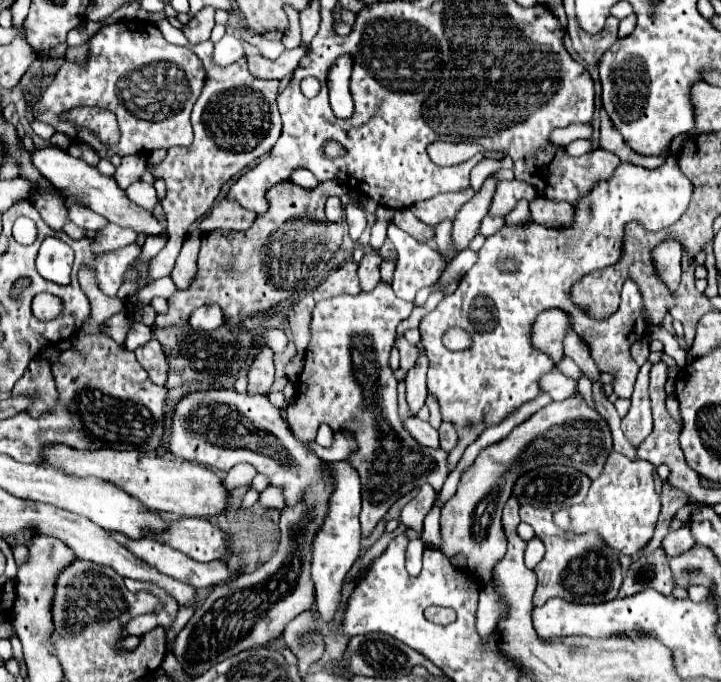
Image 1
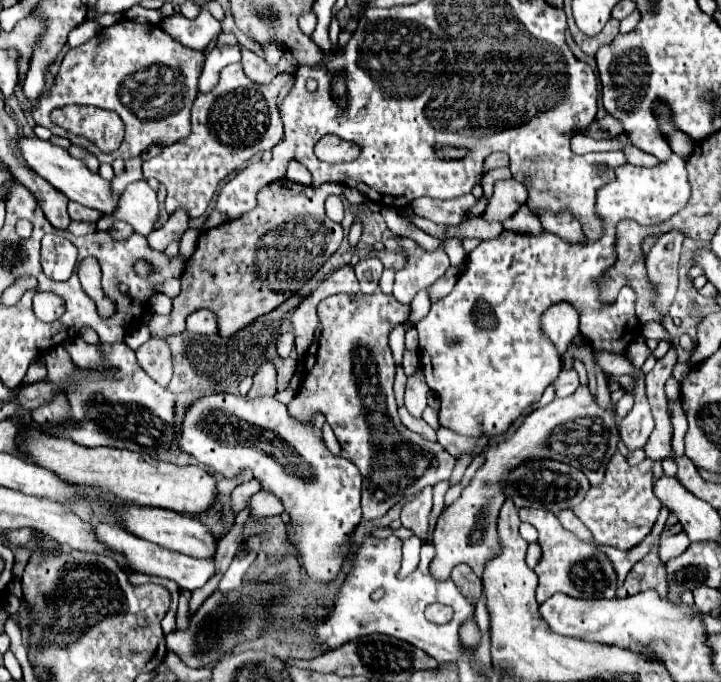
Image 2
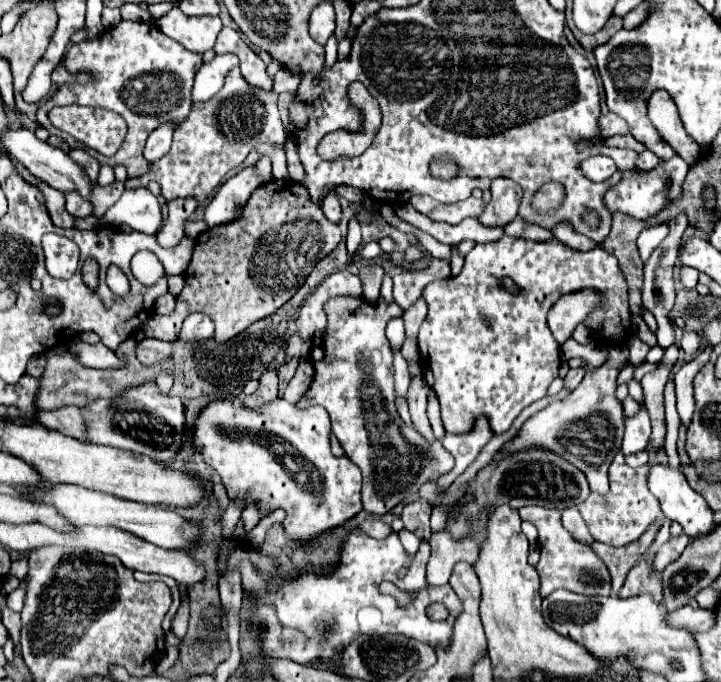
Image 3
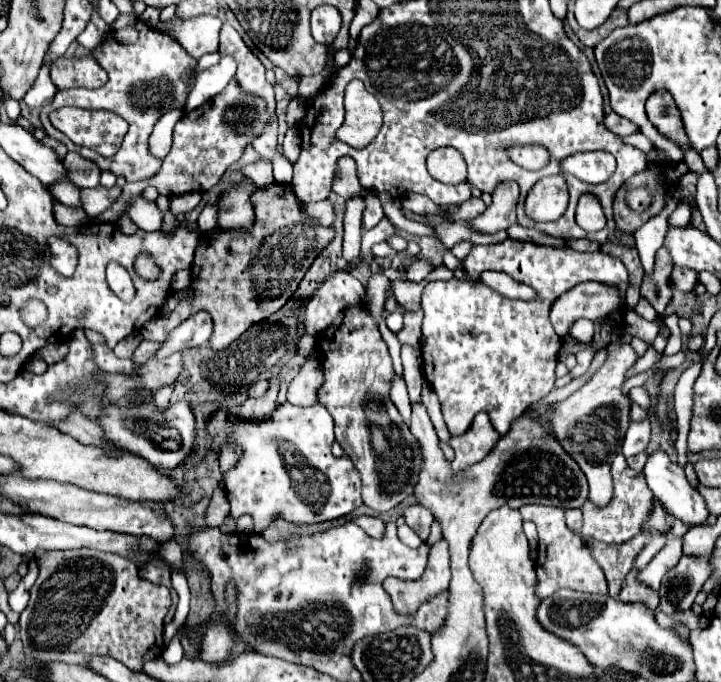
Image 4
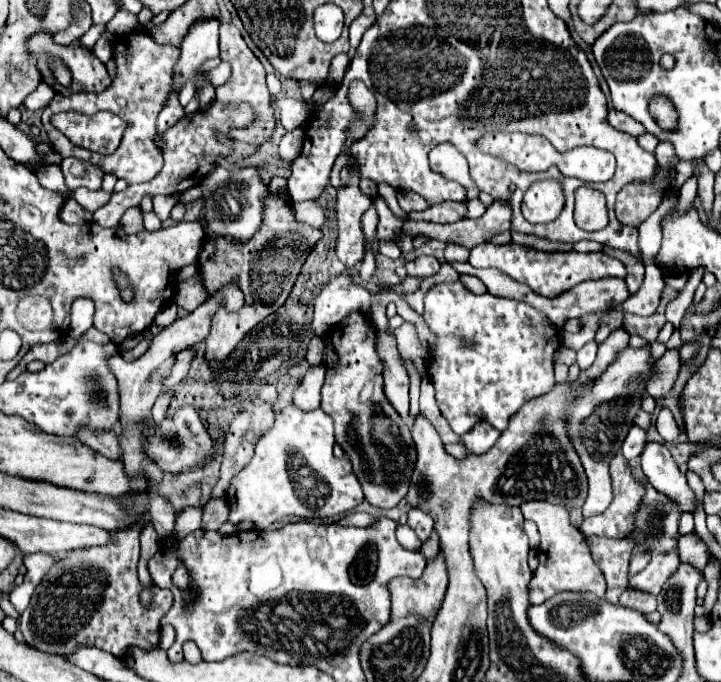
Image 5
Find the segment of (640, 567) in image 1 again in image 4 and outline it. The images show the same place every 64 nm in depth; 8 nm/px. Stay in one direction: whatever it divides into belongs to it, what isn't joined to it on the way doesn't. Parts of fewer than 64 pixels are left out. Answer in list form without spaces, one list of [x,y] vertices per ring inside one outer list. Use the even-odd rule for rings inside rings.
[[[634,568],[632,572],[628,572],[628,580],[624,580],[624,588],[618,594],[618,600],[622,602],[646,602],[652,610],[658,608],[658,592],[648,588],[646,584],[640,584],[640,580],[636,580],[638,570]]]

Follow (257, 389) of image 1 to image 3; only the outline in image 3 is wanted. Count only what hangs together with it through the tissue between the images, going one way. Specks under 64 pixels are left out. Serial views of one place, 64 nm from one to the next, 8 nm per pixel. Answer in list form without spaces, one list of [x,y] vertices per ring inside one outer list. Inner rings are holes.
[[[264,370],[260,376],[258,390],[250,396],[244,396],[244,404],[258,406],[258,404],[274,400],[276,396],[278,396],[278,374],[276,374],[276,370]]]

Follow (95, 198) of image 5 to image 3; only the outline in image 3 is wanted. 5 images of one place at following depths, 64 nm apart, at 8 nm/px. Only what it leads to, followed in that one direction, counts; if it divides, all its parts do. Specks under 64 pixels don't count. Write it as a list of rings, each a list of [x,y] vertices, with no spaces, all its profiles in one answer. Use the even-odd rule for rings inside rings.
[[[114,182],[110,186],[96,186],[92,190],[92,206],[94,206],[94,216],[102,216],[114,202],[118,202],[118,198],[124,192],[124,182]]]

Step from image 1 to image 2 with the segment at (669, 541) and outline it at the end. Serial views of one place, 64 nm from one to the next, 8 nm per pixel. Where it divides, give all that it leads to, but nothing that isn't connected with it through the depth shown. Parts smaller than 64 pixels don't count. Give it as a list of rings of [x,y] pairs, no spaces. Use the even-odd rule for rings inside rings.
[[[684,532],[662,538],[660,540],[660,560],[664,560],[664,562],[672,560],[672,558],[680,556],[688,546],[690,546],[690,540],[688,540],[688,536]]]

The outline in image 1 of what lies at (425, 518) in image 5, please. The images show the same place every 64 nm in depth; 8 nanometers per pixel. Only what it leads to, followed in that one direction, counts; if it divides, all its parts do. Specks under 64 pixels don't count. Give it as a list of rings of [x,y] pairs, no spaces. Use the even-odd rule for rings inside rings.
[[[430,484],[420,486],[416,498],[410,500],[410,502],[402,508],[400,520],[402,520],[408,528],[412,528],[412,530],[416,530],[416,532],[422,532],[422,522],[424,522],[426,514],[430,512],[432,504],[434,504],[434,494],[436,494],[436,492],[434,492],[434,488],[432,488]]]

